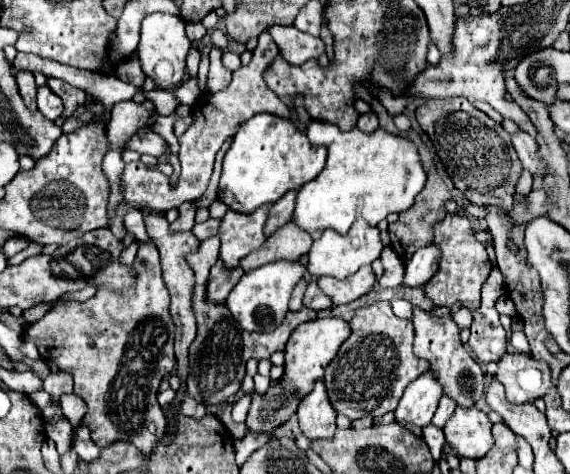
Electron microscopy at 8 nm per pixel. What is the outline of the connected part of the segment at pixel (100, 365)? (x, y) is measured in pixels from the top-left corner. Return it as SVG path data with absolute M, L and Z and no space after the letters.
M138 242L138 254L132 264L136 270L136 286L132 290L98 290L86 302L64 302L56 304L44 318L28 326L28 338L38 346L42 356L42 346L48 360L56 362L60 370L68 370L74 374L74 392L84 398L88 404L88 412L84 416L84 424L92 432L94 444L102 450L112 442L124 440L132 442L144 456L156 446L166 432L166 418L156 400L156 392L164 374L168 374L174 364L174 322L170 318L170 294L162 280L160 258L154 242Z

